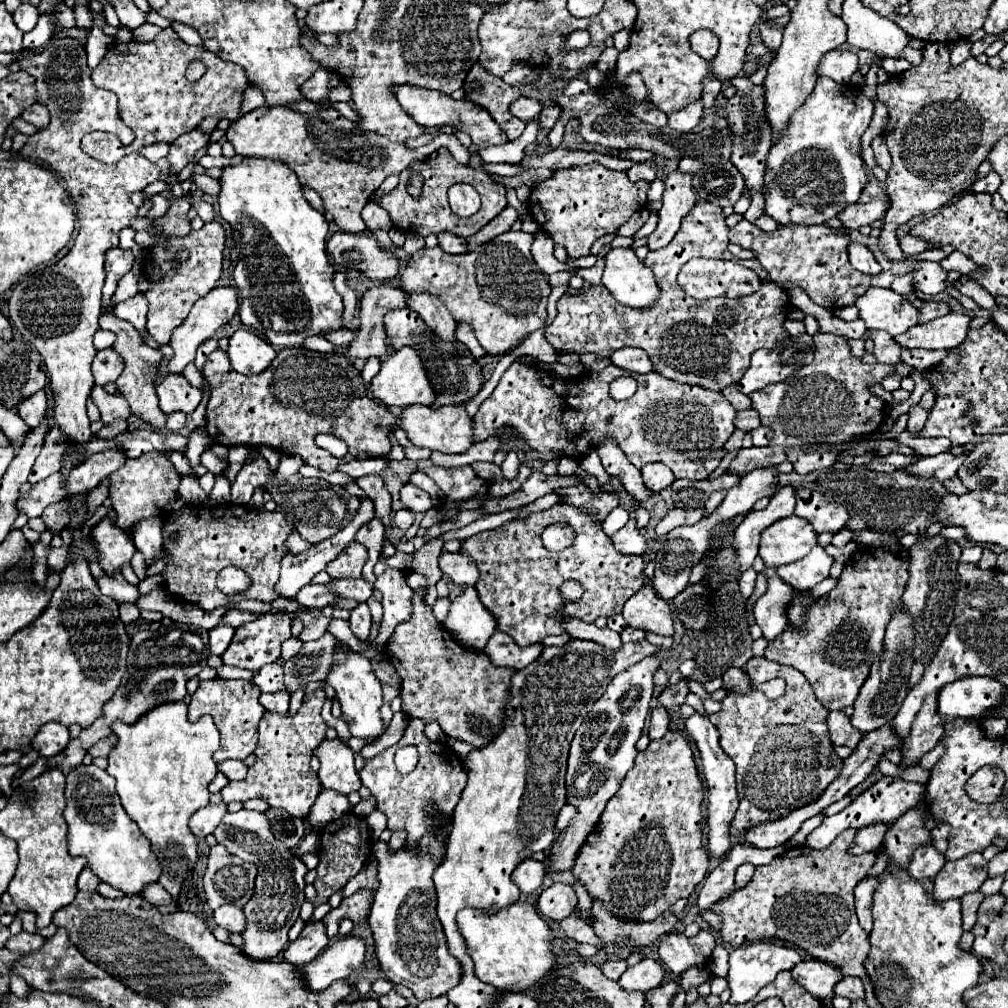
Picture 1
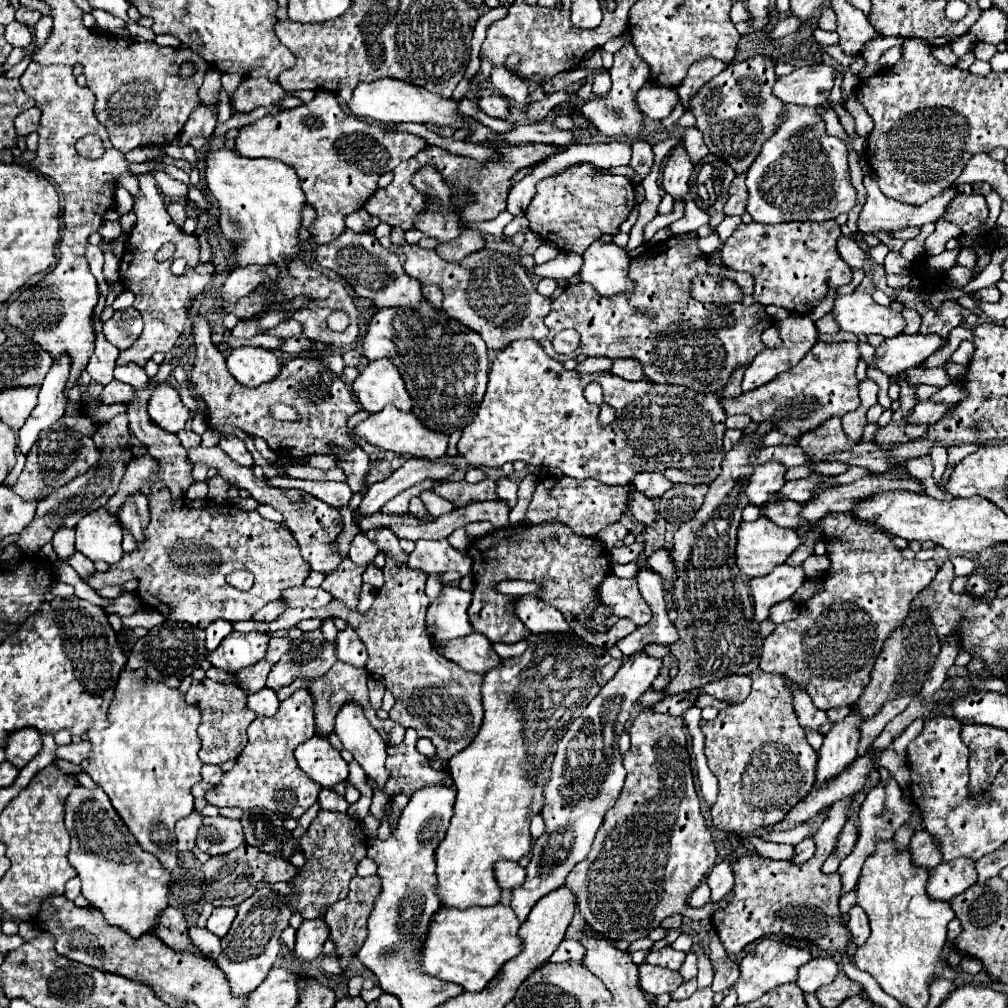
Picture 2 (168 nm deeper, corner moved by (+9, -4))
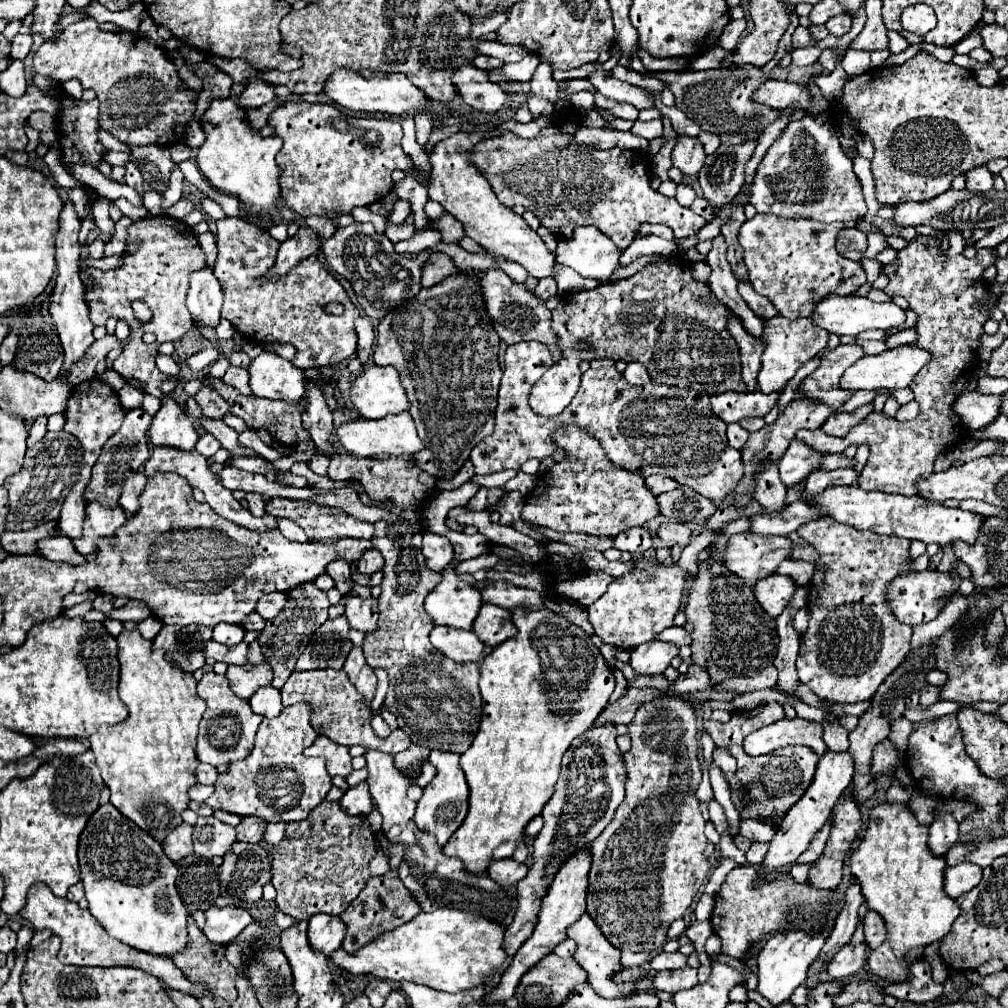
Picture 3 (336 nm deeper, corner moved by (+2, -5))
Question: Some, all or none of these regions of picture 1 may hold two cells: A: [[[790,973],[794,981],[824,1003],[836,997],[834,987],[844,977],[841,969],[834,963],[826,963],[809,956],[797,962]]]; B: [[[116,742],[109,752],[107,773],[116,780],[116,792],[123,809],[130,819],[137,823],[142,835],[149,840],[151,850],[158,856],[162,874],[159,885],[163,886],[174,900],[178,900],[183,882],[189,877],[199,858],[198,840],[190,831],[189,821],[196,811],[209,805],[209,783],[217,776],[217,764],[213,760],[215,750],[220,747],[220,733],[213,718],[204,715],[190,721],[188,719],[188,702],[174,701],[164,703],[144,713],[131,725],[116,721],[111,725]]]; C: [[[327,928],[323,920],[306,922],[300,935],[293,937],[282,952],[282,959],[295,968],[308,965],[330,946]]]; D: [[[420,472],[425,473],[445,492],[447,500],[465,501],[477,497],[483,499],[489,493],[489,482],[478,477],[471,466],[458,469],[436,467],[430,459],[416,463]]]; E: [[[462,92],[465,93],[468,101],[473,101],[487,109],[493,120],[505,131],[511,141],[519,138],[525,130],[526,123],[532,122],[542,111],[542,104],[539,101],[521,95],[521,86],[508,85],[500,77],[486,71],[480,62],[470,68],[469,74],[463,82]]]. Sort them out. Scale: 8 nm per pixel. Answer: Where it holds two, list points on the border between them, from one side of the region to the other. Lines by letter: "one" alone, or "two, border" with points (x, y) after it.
A: one
B: one
C: one
D: one
E: two, border (521, 96), (518, 96), (508, 105), (508, 110), (525, 124)

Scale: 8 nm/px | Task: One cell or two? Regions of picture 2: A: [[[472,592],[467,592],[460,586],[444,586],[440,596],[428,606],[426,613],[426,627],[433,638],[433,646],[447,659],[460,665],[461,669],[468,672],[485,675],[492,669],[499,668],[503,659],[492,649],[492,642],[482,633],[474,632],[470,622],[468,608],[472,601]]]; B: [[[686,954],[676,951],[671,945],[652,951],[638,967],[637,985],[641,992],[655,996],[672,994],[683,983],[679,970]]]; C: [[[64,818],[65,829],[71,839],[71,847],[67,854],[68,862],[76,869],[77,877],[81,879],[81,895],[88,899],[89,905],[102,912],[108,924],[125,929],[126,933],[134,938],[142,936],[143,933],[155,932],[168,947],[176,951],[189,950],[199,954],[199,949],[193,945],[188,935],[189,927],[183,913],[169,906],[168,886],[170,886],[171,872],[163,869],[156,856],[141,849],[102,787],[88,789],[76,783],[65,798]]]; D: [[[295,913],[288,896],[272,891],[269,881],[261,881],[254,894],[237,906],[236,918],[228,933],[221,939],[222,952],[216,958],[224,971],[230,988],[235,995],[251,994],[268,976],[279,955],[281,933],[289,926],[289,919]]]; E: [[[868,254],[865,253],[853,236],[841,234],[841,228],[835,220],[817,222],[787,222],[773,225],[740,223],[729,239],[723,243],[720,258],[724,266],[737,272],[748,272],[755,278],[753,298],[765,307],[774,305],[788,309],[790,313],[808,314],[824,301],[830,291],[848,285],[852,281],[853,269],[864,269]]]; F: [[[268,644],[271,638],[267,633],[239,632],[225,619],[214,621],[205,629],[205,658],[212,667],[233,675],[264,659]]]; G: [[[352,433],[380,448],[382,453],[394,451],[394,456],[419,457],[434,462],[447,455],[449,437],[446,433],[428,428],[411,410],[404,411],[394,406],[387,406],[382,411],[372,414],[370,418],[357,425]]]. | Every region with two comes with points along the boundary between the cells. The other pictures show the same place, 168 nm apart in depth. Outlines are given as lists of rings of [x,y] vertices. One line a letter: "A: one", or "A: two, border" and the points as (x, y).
A: two, border (473, 632), (454, 639), (434, 641)
B: two, border (645, 962), (662, 966), (678, 971)
C: two, border (168, 906), (166, 905), (158, 913), (153, 927), (155, 931)
D: one
E: two, border (841, 234), (836, 241), (836, 252), (852, 270)
F: two, border (232, 629), (214, 650), (207, 652)
G: one

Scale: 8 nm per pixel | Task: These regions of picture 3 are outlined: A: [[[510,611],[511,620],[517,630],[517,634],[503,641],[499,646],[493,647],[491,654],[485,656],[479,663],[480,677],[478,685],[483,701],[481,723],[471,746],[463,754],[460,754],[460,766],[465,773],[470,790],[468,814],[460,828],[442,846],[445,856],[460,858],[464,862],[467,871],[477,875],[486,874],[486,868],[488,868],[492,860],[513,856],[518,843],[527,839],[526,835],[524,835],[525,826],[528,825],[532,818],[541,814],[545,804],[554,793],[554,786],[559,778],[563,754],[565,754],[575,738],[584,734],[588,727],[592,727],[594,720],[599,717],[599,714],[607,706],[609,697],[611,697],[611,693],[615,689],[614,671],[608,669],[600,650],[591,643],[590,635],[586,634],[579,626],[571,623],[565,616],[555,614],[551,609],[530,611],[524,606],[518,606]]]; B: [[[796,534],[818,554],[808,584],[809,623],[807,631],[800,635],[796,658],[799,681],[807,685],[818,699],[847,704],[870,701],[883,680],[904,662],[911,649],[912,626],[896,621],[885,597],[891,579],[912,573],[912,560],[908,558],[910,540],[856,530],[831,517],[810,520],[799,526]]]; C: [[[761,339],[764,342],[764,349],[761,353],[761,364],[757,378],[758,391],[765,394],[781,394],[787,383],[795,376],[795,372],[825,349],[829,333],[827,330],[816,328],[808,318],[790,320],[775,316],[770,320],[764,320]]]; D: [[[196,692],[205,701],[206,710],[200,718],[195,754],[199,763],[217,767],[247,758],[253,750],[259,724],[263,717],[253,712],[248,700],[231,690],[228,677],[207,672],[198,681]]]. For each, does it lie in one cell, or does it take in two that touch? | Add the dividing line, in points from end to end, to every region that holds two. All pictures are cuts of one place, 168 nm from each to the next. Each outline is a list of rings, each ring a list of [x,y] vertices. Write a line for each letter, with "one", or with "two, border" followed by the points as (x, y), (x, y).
A: one
B: one
C: one
D: one

